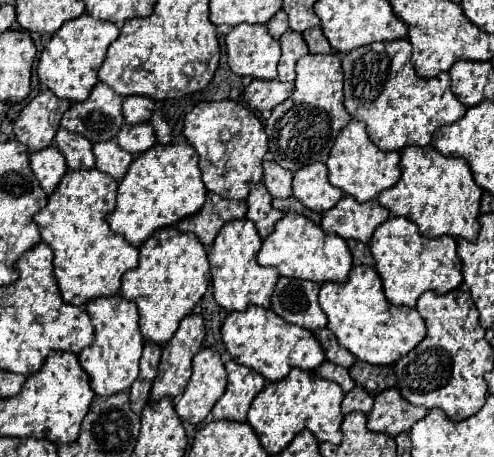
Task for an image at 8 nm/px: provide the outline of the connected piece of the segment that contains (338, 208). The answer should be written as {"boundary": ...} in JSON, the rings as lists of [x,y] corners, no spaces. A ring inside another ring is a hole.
{"boundary":[[[343,196],[333,208],[321,214],[321,228],[341,238],[369,242],[375,228],[389,218],[389,210],[377,200],[357,202],[351,196]]]}

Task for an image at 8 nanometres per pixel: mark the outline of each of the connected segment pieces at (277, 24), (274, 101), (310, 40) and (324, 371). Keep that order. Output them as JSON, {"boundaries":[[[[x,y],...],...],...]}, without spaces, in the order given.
{"boundaries":[[[[279,10],[279,12],[267,22],[267,28],[269,28],[269,34],[271,34],[275,40],[279,40],[281,34],[289,28],[289,24],[287,24],[287,14],[285,14],[283,10]]],[[[251,80],[245,88],[245,100],[253,110],[273,110],[293,92],[293,82],[281,80]]],[[[319,26],[305,30],[305,32],[303,32],[303,38],[305,38],[311,54],[315,54],[315,52],[317,52],[317,54],[329,54],[329,52],[331,52],[331,46],[329,46],[329,42],[327,42],[327,38],[323,36],[323,32],[321,32]]],[[[325,360],[323,364],[317,366],[315,374],[321,376],[321,378],[325,378],[325,380],[333,380],[333,382],[337,382],[345,392],[349,392],[349,390],[355,386],[353,378],[349,376],[349,372],[347,372],[345,368],[341,368],[341,366],[333,364],[333,362],[327,362],[327,360]]]]}

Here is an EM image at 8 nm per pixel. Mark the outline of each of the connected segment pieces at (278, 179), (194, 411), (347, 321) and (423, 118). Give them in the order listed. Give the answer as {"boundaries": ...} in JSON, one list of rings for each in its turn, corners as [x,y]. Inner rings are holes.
{"boundaries":[[[[263,162],[263,182],[273,198],[289,198],[291,180],[293,180],[293,172],[285,170],[277,162]]],[[[203,348],[193,358],[191,380],[175,404],[181,420],[201,424],[211,412],[215,402],[221,398],[227,386],[227,374],[223,368],[221,354],[215,348]]],[[[355,266],[345,284],[325,282],[319,304],[327,316],[327,328],[349,352],[369,364],[395,364],[425,338],[425,322],[415,308],[391,304],[381,288],[379,274],[371,266]]],[[[409,40],[373,42],[351,50],[343,56],[343,72],[347,112],[367,124],[369,138],[385,152],[405,146],[427,146],[435,130],[457,122],[467,112],[453,96],[447,72],[435,78],[417,76],[411,62]]]]}

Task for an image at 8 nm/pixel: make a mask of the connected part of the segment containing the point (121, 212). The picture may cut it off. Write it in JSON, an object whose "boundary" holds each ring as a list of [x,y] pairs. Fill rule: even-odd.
{"boundary":[[[187,140],[175,144],[155,144],[135,156],[125,178],[119,182],[117,206],[107,216],[113,232],[123,234],[129,244],[139,246],[155,230],[175,226],[181,218],[195,214],[205,202],[205,184],[199,172],[199,156]]]}

